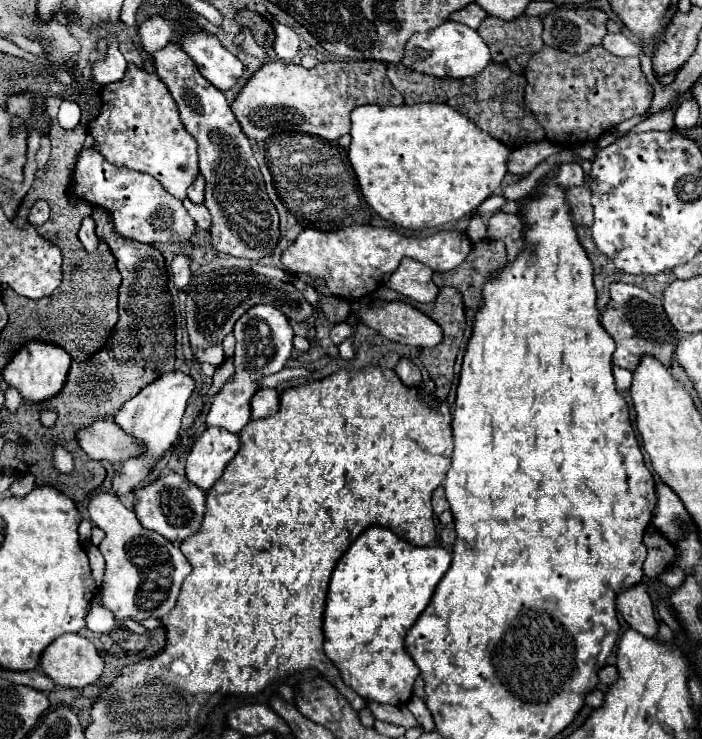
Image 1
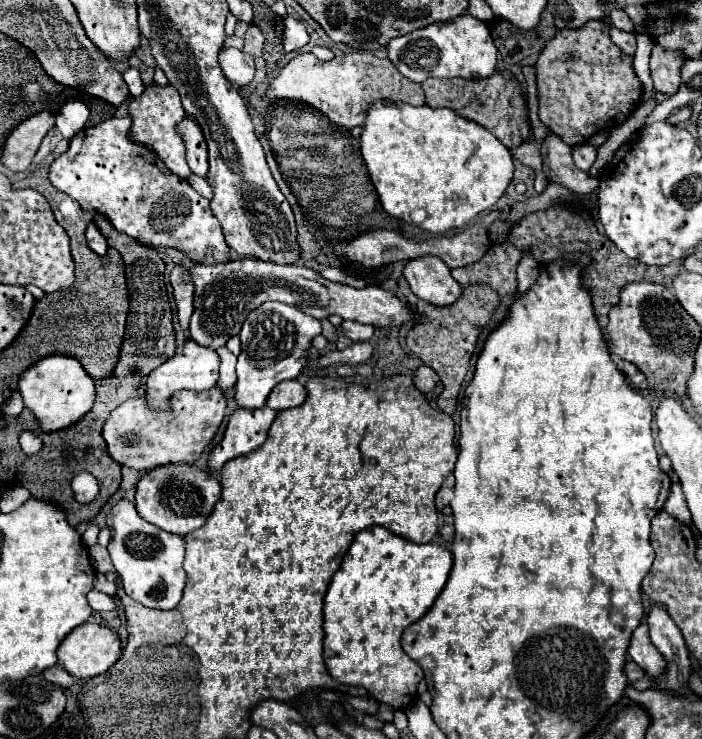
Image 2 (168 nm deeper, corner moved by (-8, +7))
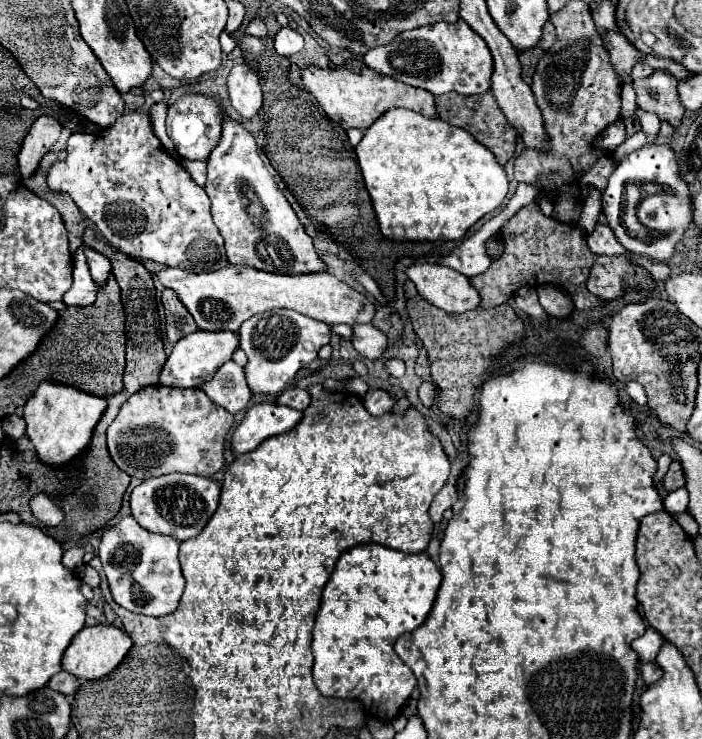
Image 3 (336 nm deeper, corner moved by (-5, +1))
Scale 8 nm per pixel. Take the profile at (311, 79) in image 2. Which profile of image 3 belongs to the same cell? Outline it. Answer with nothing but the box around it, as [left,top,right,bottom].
[303,63,437,131]

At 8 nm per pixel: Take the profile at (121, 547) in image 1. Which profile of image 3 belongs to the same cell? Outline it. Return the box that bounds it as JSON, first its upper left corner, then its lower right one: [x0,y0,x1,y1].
[97,517,185,617]

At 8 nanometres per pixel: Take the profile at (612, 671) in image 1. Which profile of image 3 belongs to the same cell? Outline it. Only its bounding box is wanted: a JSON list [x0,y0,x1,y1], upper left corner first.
[641,661,663,685]

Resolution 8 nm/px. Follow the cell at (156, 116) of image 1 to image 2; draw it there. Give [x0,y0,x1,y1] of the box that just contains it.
[128,85,190,179]

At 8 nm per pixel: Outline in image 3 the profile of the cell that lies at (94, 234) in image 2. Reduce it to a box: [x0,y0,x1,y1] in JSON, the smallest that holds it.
[85,247,111,287]

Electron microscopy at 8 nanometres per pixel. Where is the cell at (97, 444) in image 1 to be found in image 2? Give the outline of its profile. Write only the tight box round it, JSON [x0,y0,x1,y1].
[102,387,226,471]

